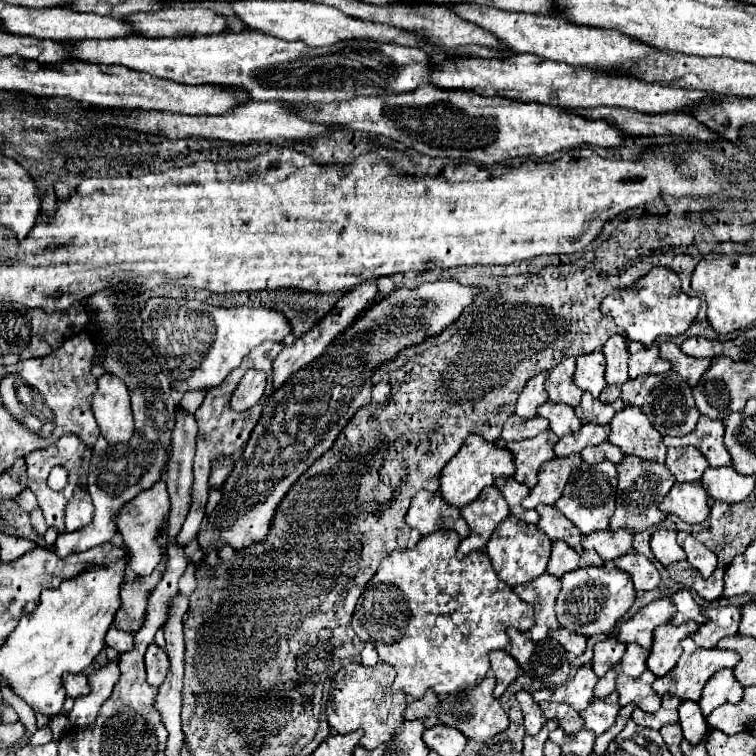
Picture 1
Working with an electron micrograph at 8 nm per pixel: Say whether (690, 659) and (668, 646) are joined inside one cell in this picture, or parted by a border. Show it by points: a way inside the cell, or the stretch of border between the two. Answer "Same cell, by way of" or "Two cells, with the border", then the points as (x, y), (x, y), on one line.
Two cells, with the border (658, 677), (665, 676), (665, 674), (668, 674), (675, 667), (675, 664), (677, 664), (682, 654), (681, 642), (684, 639), (692, 637)

